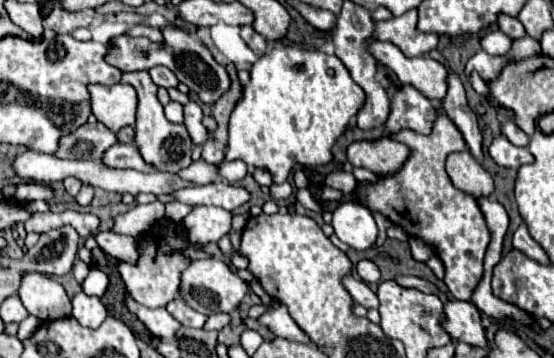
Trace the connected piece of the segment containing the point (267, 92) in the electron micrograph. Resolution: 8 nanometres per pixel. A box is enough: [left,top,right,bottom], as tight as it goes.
[225,45,365,183]

